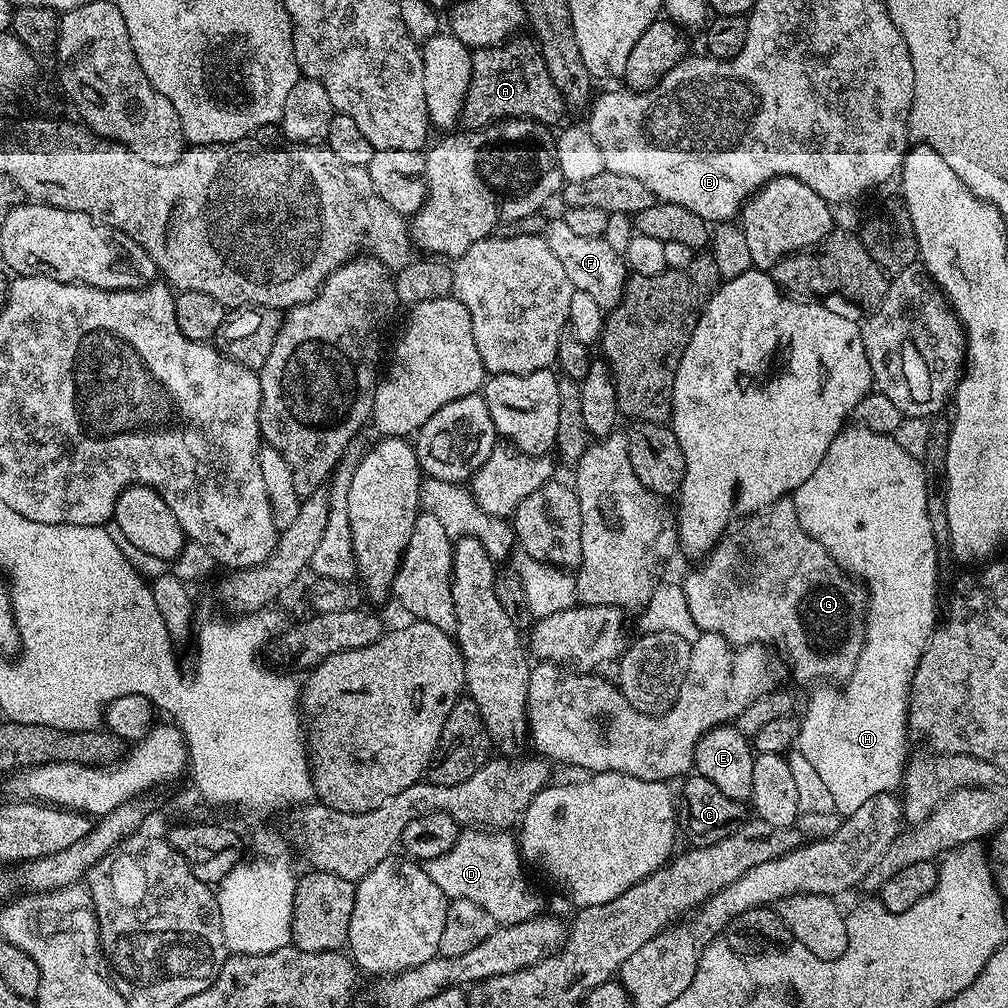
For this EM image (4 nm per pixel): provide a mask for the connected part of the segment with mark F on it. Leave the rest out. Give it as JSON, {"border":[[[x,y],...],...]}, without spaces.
{"border":[[[563,218],[552,221],[548,230],[545,230],[544,237],[550,250],[557,255],[558,262],[562,262],[562,266],[566,267],[566,278],[570,279],[575,291],[589,294],[605,312],[616,308],[624,294],[628,268],[623,257],[610,249],[603,237],[585,238],[574,234],[574,230],[566,225]]]}

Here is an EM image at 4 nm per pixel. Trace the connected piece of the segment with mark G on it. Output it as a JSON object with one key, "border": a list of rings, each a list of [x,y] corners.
{"border":[[[790,498],[775,500],[770,506],[753,512],[751,516],[745,516],[735,526],[725,532],[724,537],[713,546],[711,552],[699,561],[697,568],[692,568],[682,579],[682,587],[686,594],[686,606],[690,606],[690,614],[694,622],[699,626],[701,632],[717,632],[722,638],[726,638],[733,646],[745,646],[748,644],[763,644],[773,649],[780,648],[792,676],[800,684],[816,686],[821,682],[843,682],[850,678],[854,666],[858,662],[858,654],[862,652],[864,645],[864,629],[870,597],[863,584],[859,580],[848,575],[844,568],[838,564],[798,522],[798,514],[794,514],[794,502]]]}

